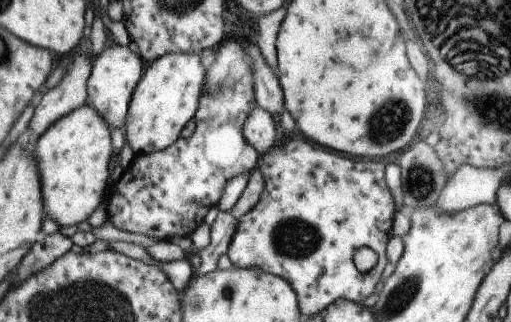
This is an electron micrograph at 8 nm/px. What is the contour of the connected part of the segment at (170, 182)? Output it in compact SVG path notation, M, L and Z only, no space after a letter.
M226 38L217 47L217 56L213 61L212 65L207 69L204 93L201 95L201 100L199 101L199 108L196 114L197 128L193 133L191 138L184 138L178 140L176 144L171 145L164 152L156 152L151 154L140 154L136 157L133 165L128 168L128 171L123 171L120 179L114 183L111 194L108 197L108 219L121 230L126 230L129 232L149 235L160 240L169 240L174 235L188 237L192 231L196 231L198 225L204 223L208 211L212 207L218 205L222 193L224 193L224 187L228 183L228 179L231 177L236 177L236 175L247 175L250 176L252 171L260 167L260 162L262 161L261 153L248 141L245 136L244 129L247 120L253 113L253 111L258 107L257 95L255 94L255 59L251 56L250 51L247 46L243 44L242 41L233 40L232 38Z

